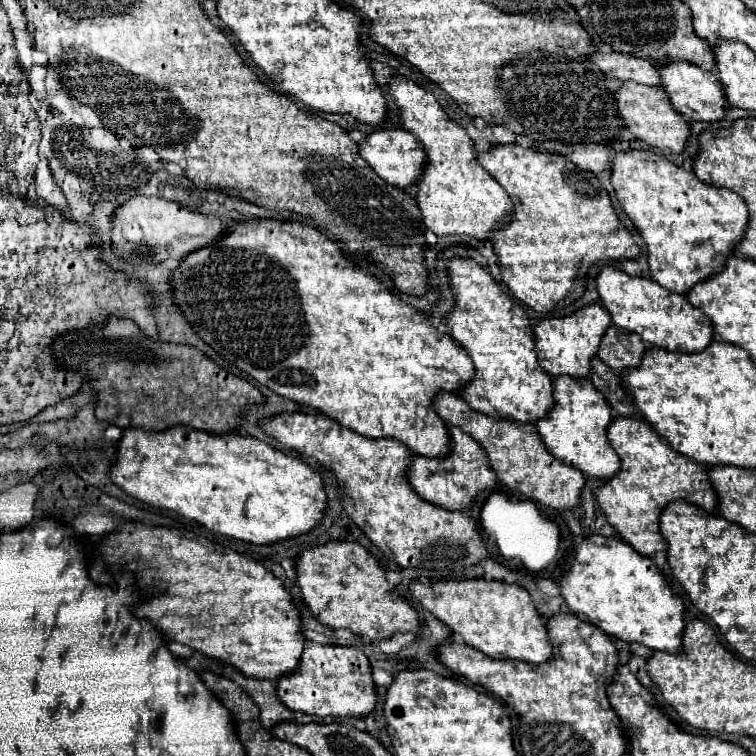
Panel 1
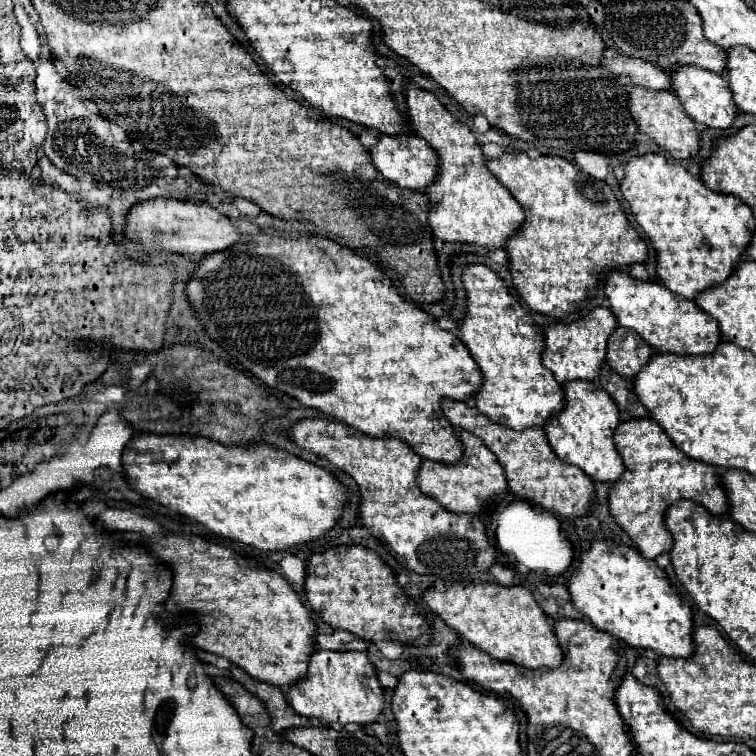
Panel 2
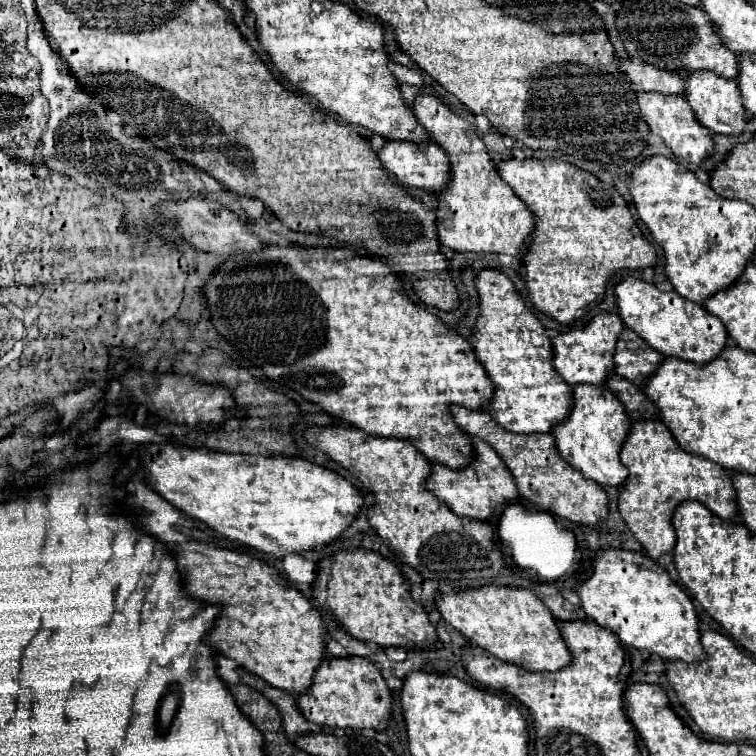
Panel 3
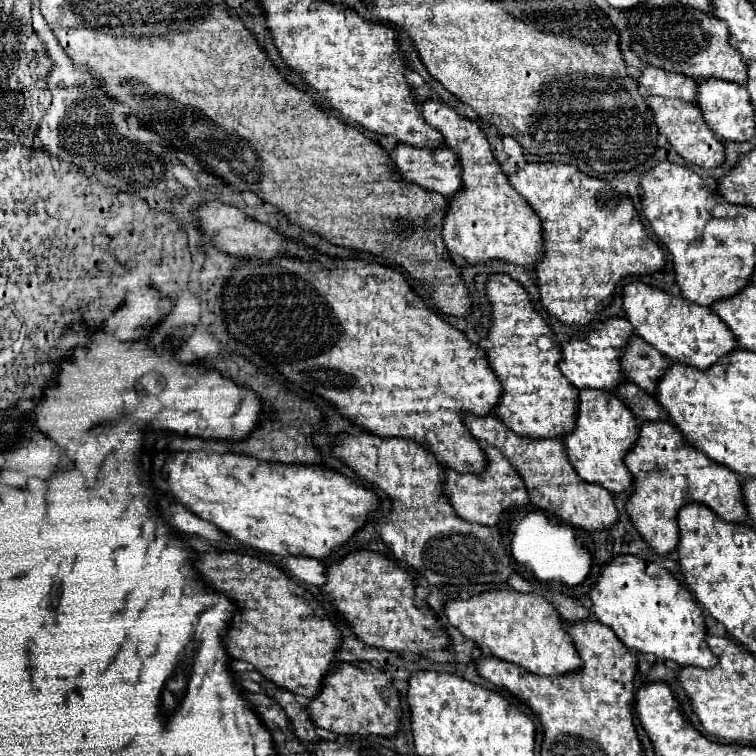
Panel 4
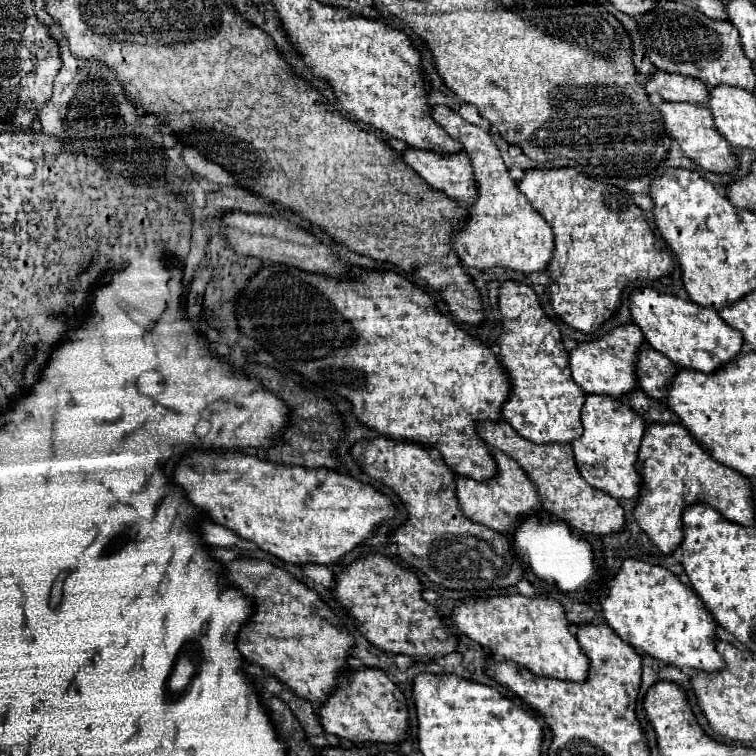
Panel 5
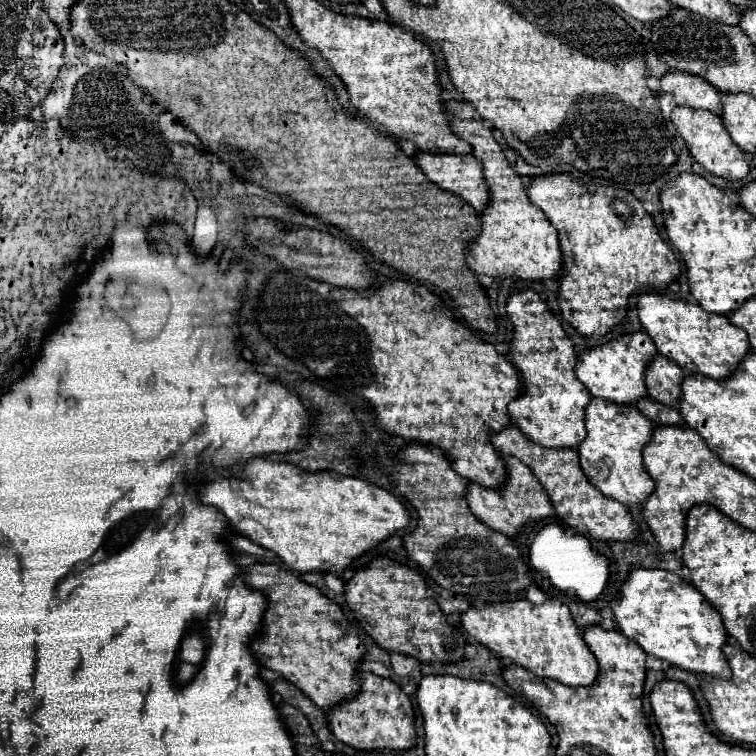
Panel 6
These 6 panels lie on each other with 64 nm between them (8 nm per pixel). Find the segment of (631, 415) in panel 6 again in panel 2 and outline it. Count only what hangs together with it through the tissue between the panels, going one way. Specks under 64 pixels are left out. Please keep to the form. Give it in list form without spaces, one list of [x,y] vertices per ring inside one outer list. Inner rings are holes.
[[[590,380],[564,382],[564,408],[544,424],[544,434],[556,456],[572,466],[582,468],[594,482],[616,482],[624,472],[620,454],[616,452],[612,434],[620,424],[620,414],[606,390]]]

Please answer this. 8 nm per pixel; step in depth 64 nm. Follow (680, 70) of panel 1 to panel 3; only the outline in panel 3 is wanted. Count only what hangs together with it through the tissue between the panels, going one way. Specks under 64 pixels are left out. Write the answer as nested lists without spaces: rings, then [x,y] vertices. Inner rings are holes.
[[[694,70],[684,78],[684,82],[686,82],[684,98],[690,104],[690,108],[694,110],[696,118],[702,126],[706,126],[708,130],[712,130],[716,134],[740,134],[744,130],[744,122],[748,116],[742,106],[734,80],[726,80],[708,70]]]

